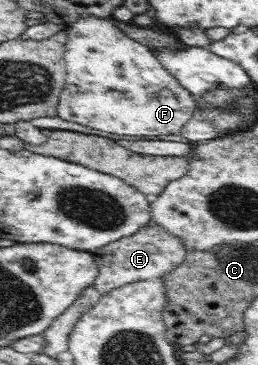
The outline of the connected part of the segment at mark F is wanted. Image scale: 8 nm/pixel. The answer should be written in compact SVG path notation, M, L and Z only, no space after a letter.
M87 16L64 26L67 32L65 46L66 82L60 92L56 106L57 117L66 122L76 122L114 137L131 139L158 139L162 135L170 139L179 138L181 129L191 120L194 95L164 68L148 47L129 39L110 18Z

